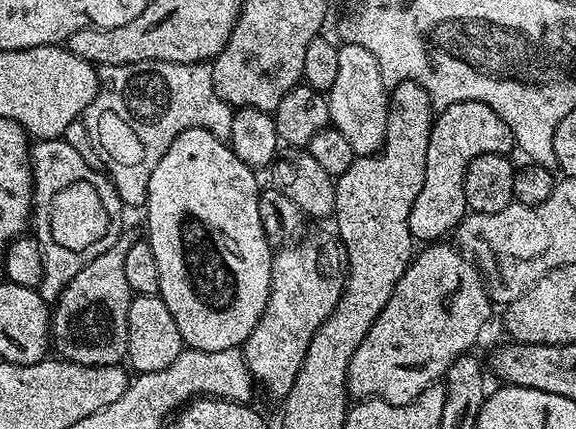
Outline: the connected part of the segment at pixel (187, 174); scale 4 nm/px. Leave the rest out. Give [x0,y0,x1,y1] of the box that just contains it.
[144,129,272,351]

